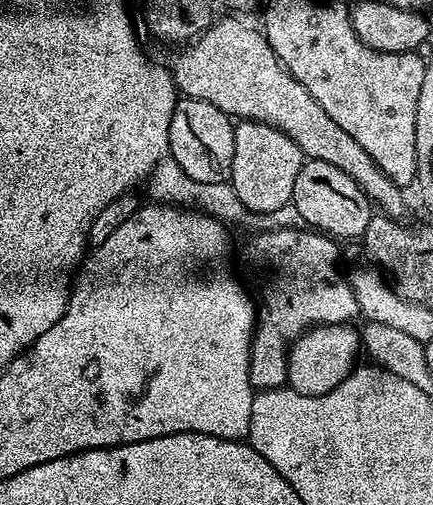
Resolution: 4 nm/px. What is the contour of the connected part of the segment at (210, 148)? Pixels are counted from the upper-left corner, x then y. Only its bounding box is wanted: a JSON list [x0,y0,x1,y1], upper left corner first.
[170,98,235,183]

